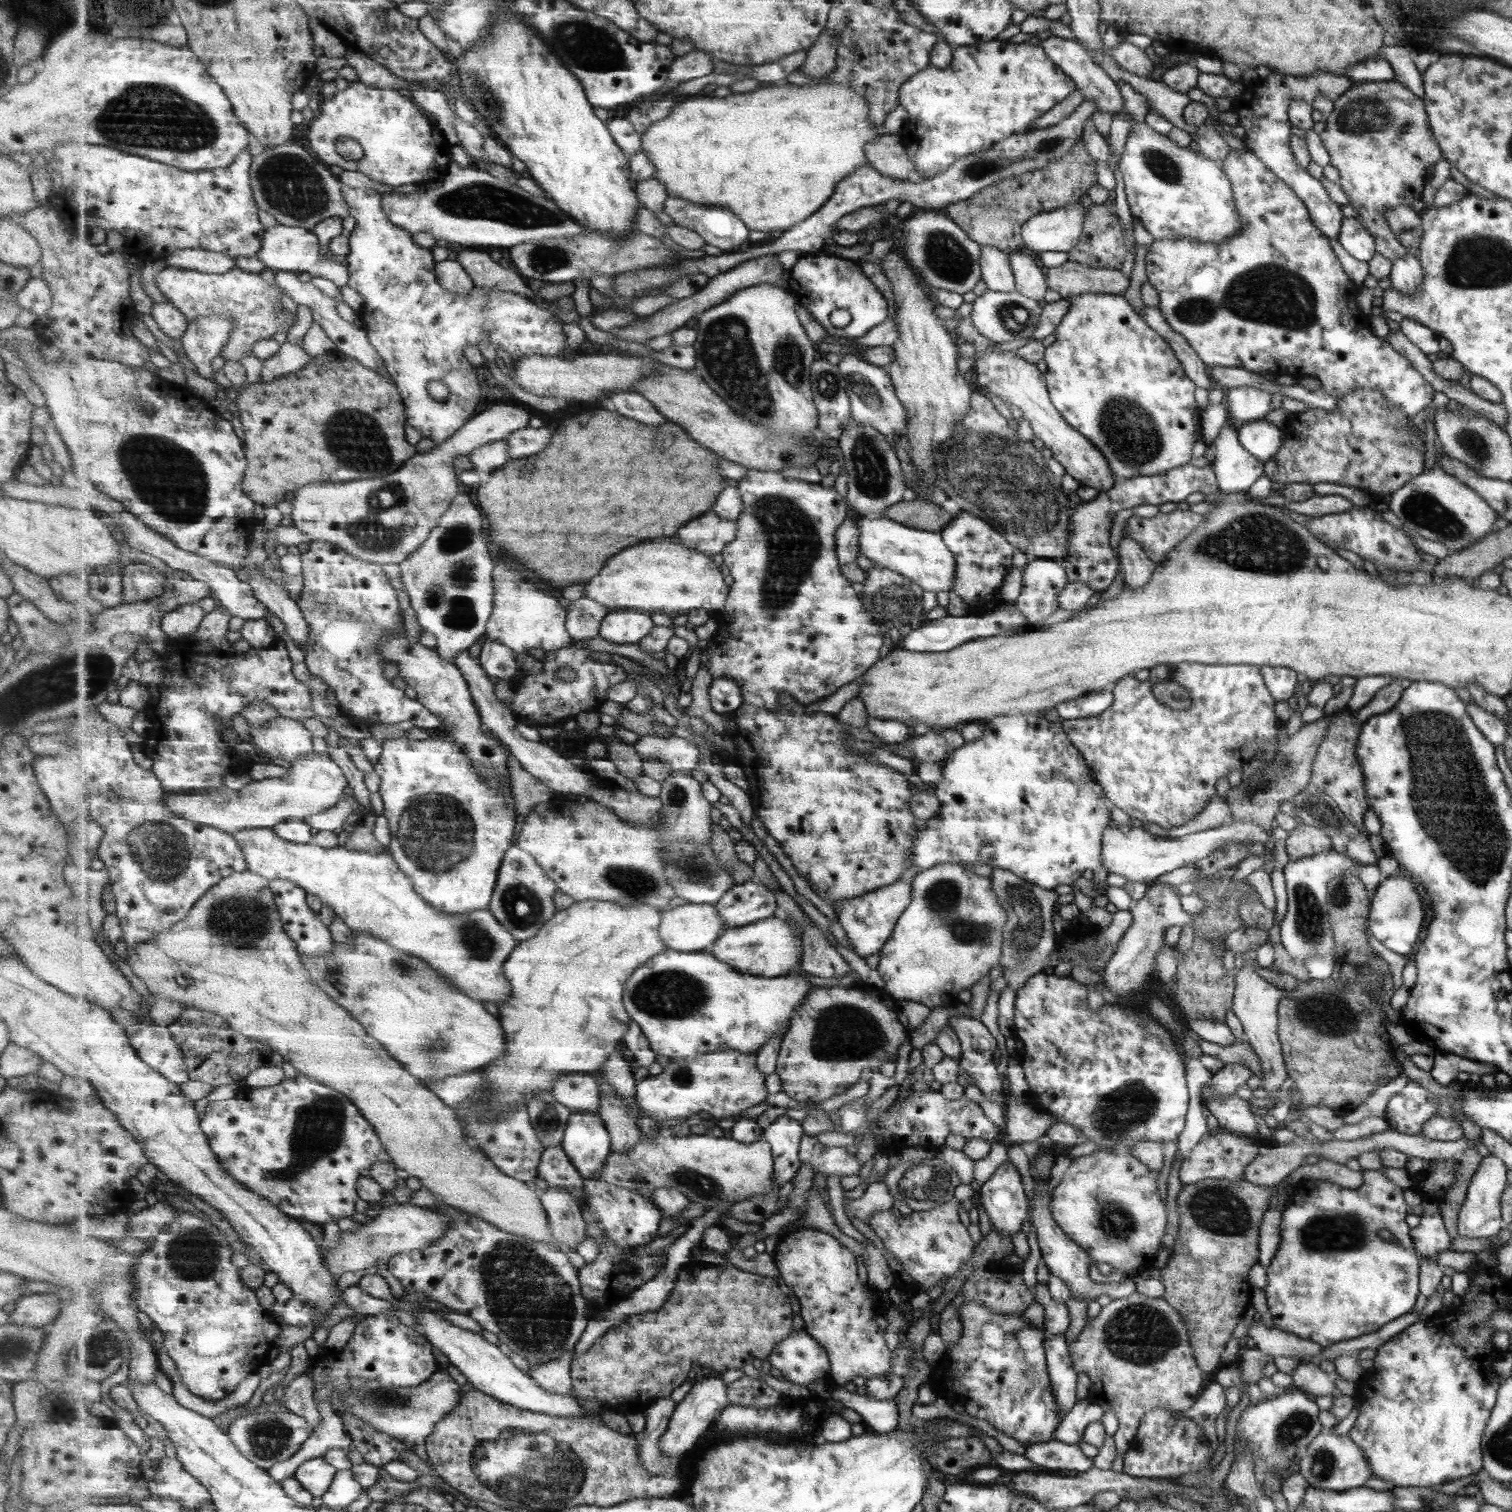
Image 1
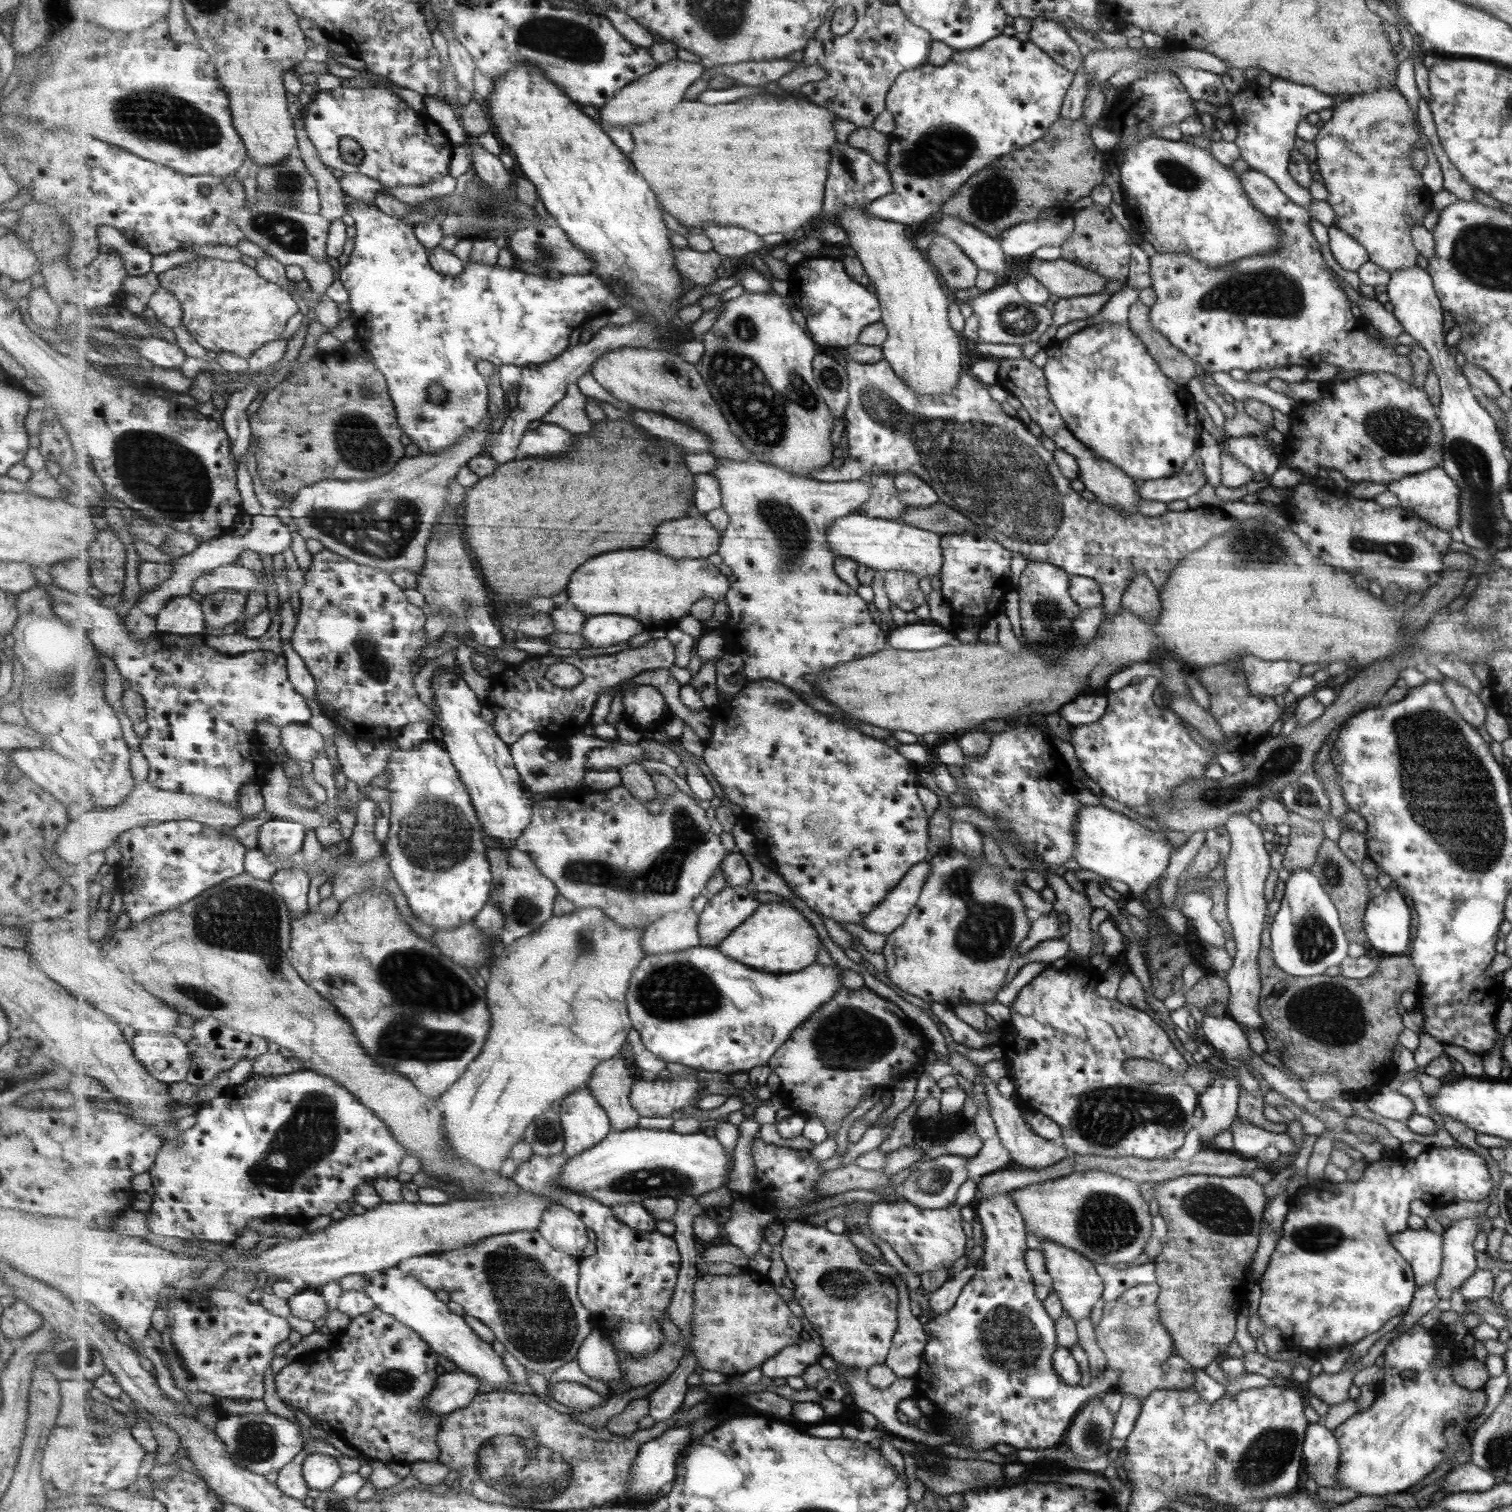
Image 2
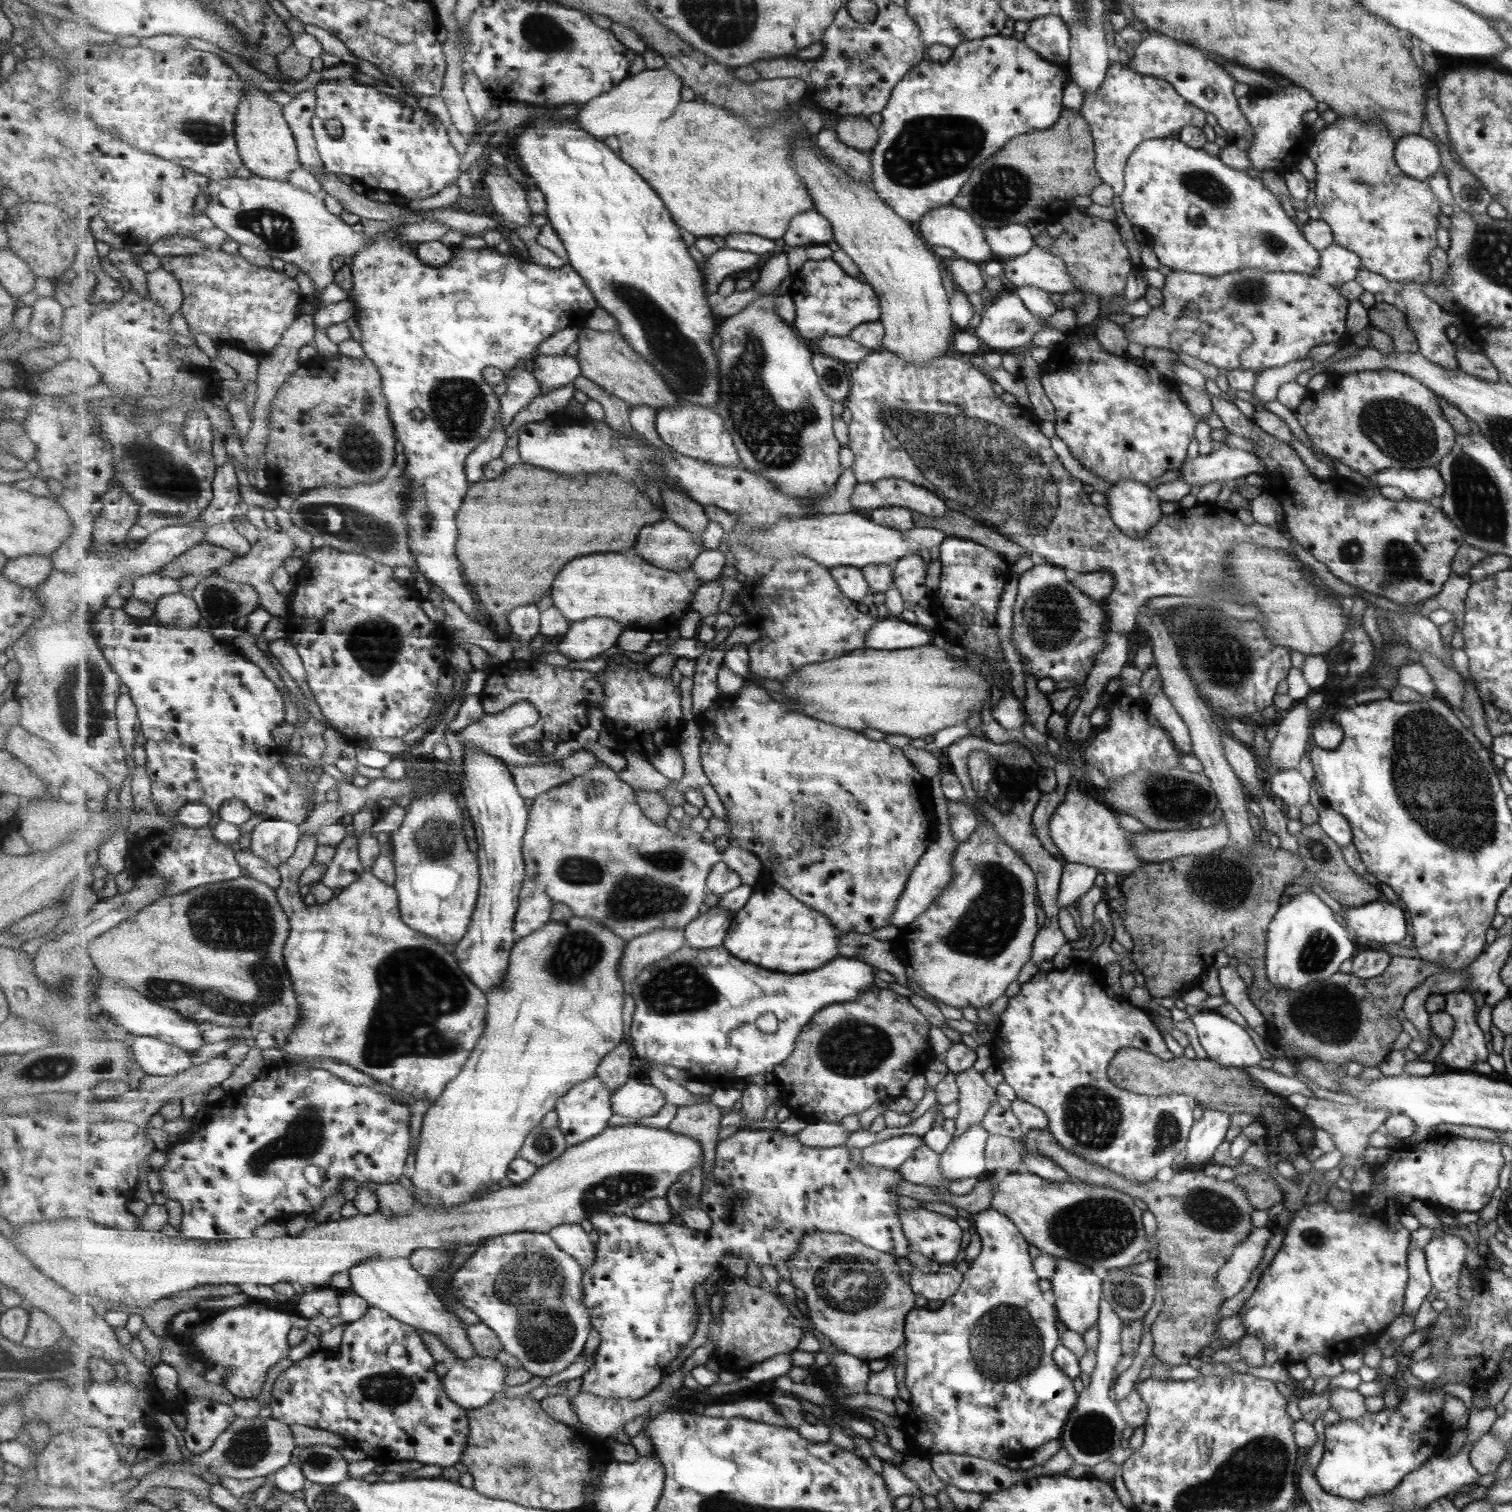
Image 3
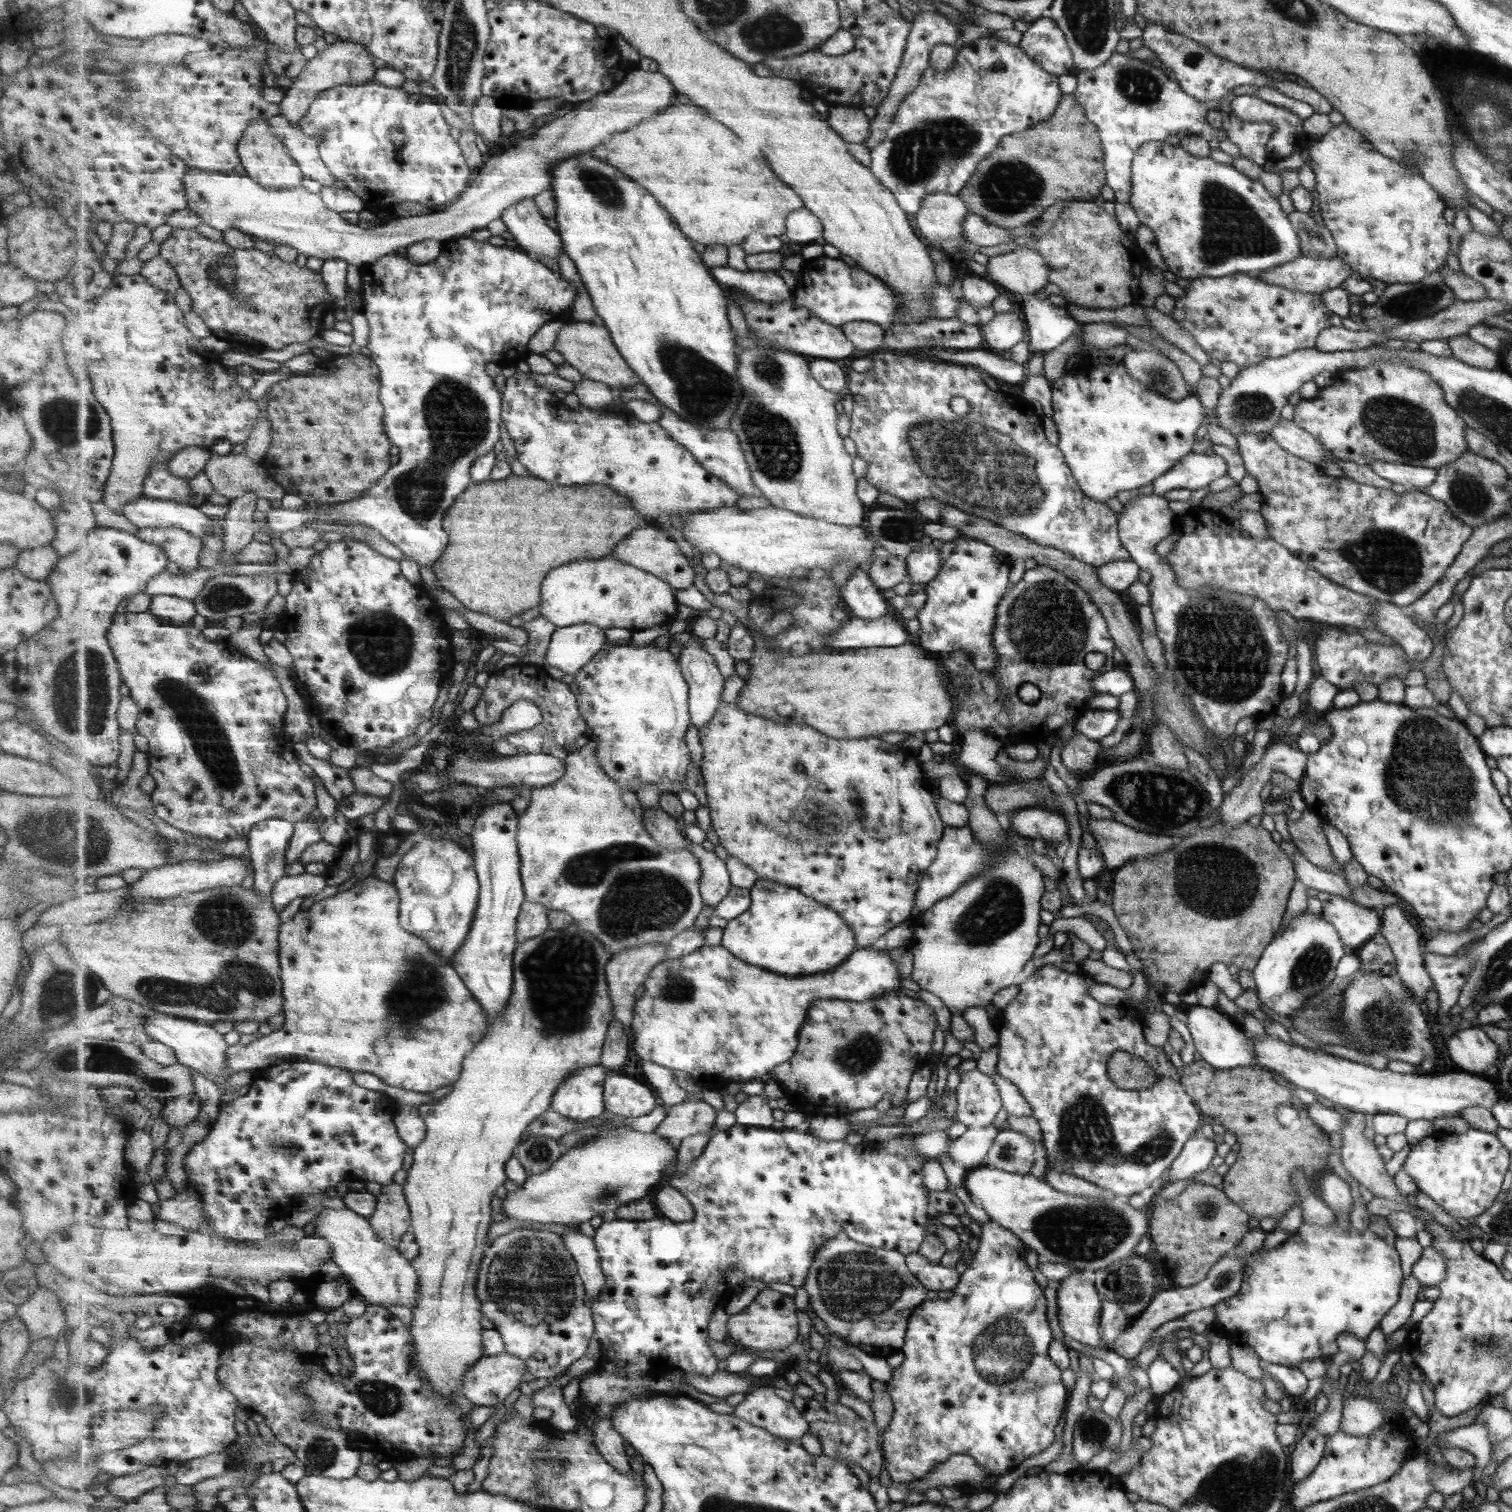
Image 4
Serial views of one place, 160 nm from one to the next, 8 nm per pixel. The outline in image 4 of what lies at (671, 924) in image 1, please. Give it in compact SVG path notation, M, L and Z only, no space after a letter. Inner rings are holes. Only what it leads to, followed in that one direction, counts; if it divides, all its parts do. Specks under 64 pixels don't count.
M646 944L635 948L627 948L624 951L613 955L607 963L606 976L614 1008L614 1016L617 1017L625 1026L632 1026L634 1021L639 988L644 986L649 978L649 973L668 955L668 947L665 944Z

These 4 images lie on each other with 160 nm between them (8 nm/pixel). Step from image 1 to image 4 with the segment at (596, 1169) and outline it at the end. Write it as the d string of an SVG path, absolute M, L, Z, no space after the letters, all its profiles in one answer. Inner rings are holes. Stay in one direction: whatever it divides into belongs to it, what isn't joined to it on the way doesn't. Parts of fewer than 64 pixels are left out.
M603 1065L577 1069L556 1090L552 1109L581 1123L603 1116L605 1081L609 1075Z

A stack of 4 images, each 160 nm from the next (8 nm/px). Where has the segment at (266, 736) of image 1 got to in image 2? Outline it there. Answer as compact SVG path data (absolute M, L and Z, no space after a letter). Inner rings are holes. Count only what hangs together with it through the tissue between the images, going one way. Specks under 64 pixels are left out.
M288 724L280 730L282 747L295 761L315 760L325 747L323 736L308 724Z

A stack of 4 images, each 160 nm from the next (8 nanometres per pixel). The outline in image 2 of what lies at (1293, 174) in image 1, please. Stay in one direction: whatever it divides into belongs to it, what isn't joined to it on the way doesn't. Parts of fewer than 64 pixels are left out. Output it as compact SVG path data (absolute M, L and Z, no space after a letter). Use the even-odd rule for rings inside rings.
M1272 78L1268 88L1251 86L1238 91L1230 99L1231 123L1237 130L1234 143L1241 160L1249 169L1255 169L1271 178L1285 197L1307 212L1311 210L1311 205L1315 200L1311 198L1307 189L1299 187L1287 173L1289 157L1294 149L1297 123L1303 120L1309 112L1317 113L1329 108L1333 102L1331 98L1332 96L1321 94L1311 86Z

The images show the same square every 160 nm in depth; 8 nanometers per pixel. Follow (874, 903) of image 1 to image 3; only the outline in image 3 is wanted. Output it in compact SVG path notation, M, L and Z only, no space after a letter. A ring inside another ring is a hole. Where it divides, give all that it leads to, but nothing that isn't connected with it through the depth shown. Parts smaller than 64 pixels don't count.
M945 767L940 769L938 773L933 776L931 780L931 802L933 802L934 817L937 821L935 838L931 844L928 844L927 850L921 855L921 858L917 861L915 867L913 867L912 874L909 875L909 880L905 885L904 892L900 896L896 910L892 914L892 926L900 929L908 927L913 923L913 920L918 919L925 911L928 910L929 905L934 902L937 896L939 896L948 884L952 880L952 856L957 848L958 842L954 839L951 831L951 825L948 821L948 814L946 812L947 800L944 794L941 793L941 786L939 781L945 774L945 770L949 768Z

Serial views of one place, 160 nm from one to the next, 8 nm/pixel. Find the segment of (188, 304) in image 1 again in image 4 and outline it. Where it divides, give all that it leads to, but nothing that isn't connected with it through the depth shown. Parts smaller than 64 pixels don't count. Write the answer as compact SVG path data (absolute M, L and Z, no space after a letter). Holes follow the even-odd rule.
M177 228L171 233L171 237L161 244L160 255L165 260L168 260L173 265L173 268L176 268L176 271L180 276L182 286L192 300L193 312L197 313L205 324L207 324L211 333L215 337L217 336L221 340L227 341L230 344L239 343L244 347L255 349L259 352L263 352L263 350L283 350L283 348L287 348L289 344L305 344L305 342L313 340L315 336L322 336L322 327L324 326L325 320L335 308L335 297L329 292L329 287L325 282L322 270L314 272L311 268L307 268L305 265L299 266L297 261L292 263L285 262L284 260L281 260L276 253L268 254L267 252L262 252L257 248L233 248L233 246L229 246L229 244L226 244L224 241L215 242L215 240L209 240L209 238L205 238L201 232L197 232L195 229L184 230Z

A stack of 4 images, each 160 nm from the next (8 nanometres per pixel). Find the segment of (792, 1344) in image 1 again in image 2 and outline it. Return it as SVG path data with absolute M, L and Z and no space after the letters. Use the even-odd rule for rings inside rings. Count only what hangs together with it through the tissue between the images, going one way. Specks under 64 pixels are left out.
M802 1340L793 1346L784 1348L769 1361L765 1361L761 1366L761 1372L771 1379L801 1376L807 1366L815 1364L818 1358L825 1354L823 1345L816 1344L812 1340Z

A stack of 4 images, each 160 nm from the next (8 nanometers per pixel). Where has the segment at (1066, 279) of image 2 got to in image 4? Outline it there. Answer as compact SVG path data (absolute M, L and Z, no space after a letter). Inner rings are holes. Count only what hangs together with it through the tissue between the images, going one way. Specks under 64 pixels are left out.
M1016 247L1010 252L987 257L986 279L1004 292L1038 294L1048 283L1048 263L1036 250Z

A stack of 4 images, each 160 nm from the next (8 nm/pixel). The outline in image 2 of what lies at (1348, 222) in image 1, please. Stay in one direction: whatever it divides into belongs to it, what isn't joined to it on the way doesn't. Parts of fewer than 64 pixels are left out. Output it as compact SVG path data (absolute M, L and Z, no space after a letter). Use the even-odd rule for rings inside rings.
M1331 225L1327 228L1327 235L1331 256L1343 270L1356 272L1361 264L1368 260L1366 250L1341 229Z

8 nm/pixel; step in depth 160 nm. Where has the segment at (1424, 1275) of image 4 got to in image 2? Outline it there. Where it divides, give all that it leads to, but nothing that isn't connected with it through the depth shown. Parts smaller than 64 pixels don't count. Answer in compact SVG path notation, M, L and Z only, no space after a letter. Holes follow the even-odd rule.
M1472 1214L1469 1218L1455 1220L1442 1232L1441 1272L1434 1280L1436 1297L1439 1301L1427 1314L1420 1318L1419 1323L1423 1328L1432 1329L1441 1324L1438 1316L1443 1310L1450 1310L1449 1296L1458 1290L1460 1284L1475 1272L1476 1262L1473 1255L1475 1250L1471 1244L1473 1244L1475 1234L1481 1231L1477 1225L1477 1219L1480 1218L1485 1218L1484 1214Z

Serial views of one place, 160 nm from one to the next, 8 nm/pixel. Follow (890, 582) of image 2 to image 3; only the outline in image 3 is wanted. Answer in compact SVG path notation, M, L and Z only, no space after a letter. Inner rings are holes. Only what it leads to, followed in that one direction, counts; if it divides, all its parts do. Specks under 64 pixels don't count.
M905 555L901 559L897 559L892 565L893 586L900 592L902 600L916 602L927 594L925 588L925 571L926 563L920 555Z

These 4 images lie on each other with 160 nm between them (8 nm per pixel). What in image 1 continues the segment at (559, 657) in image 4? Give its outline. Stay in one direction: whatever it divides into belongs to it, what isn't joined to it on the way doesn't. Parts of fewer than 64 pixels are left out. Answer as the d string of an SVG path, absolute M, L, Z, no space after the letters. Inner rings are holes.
M624 609L609 613L602 621L600 636L613 644L635 644L651 634L651 615L641 611Z

